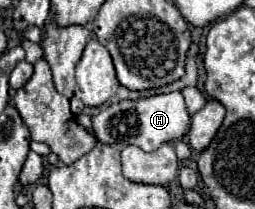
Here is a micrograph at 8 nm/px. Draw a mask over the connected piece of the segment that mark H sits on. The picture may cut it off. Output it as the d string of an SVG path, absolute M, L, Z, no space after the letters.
M181 92L155 94L139 100L121 100L107 102L101 106L99 114L91 116L93 134L99 142L105 144L133 144L145 152L153 152L163 142L175 142L185 136L189 130L189 112L185 108L185 100Z

